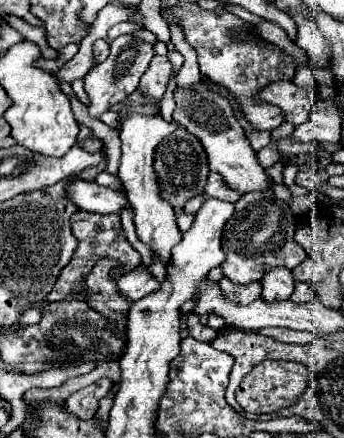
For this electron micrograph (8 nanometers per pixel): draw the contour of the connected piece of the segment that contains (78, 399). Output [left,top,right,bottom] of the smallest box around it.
[65,377,113,419]

